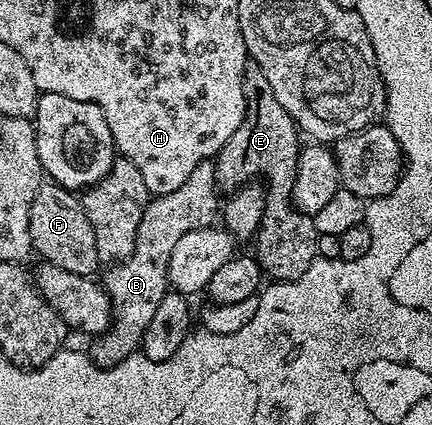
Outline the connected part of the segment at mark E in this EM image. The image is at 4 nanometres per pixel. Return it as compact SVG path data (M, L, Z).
M250 59L242 77L242 91L245 95L245 119L241 119L241 127L229 135L229 143L225 143L219 156L214 158L215 180L220 190L234 191L252 184L259 176L267 177L267 206L263 211L263 223L259 226L253 253L260 269L268 278L272 277L272 282L294 283L298 277L305 275L305 271L309 271L309 263L315 261L319 237L314 216L299 212L291 199L299 162L301 130L289 111L277 103L265 73Z

